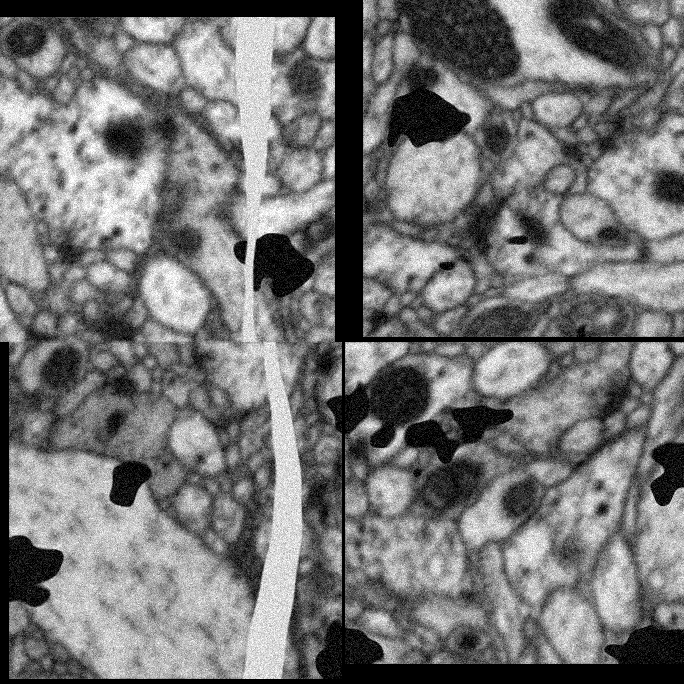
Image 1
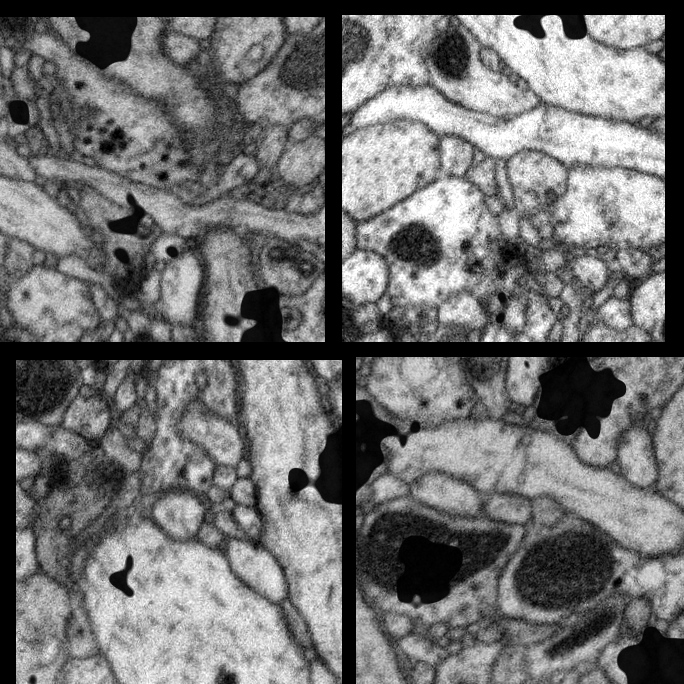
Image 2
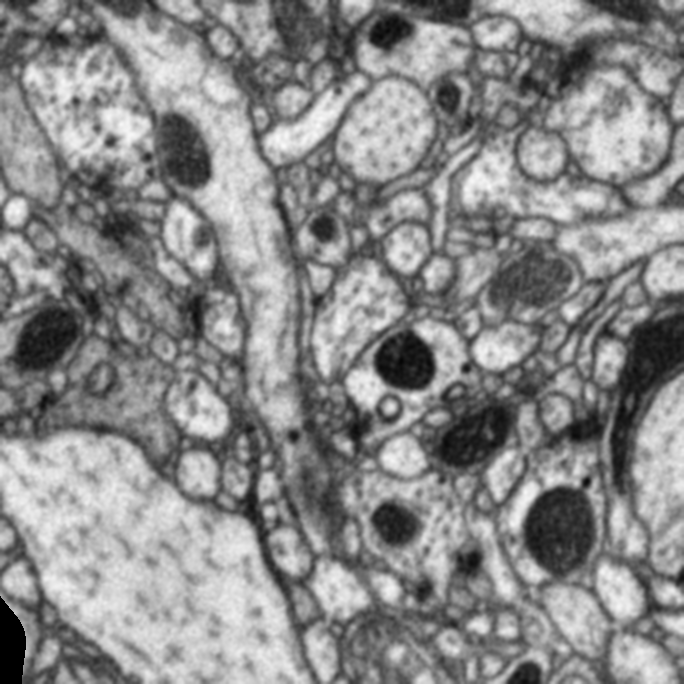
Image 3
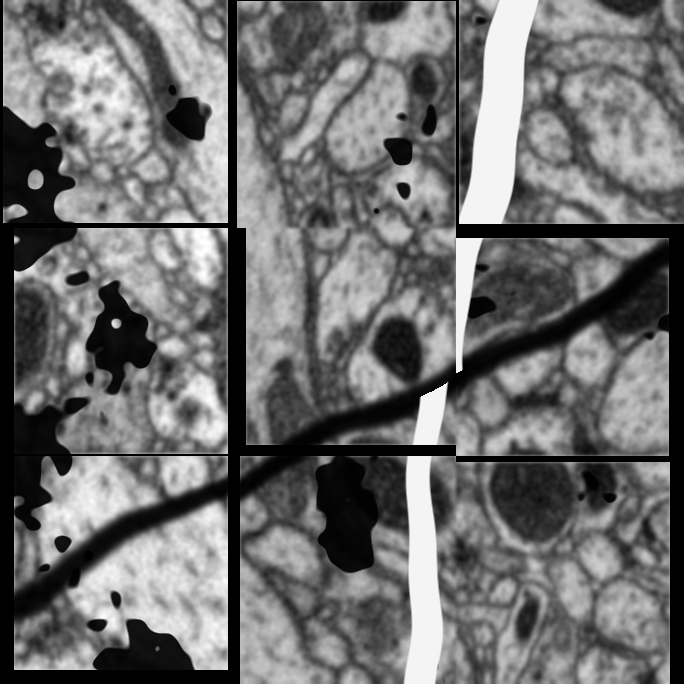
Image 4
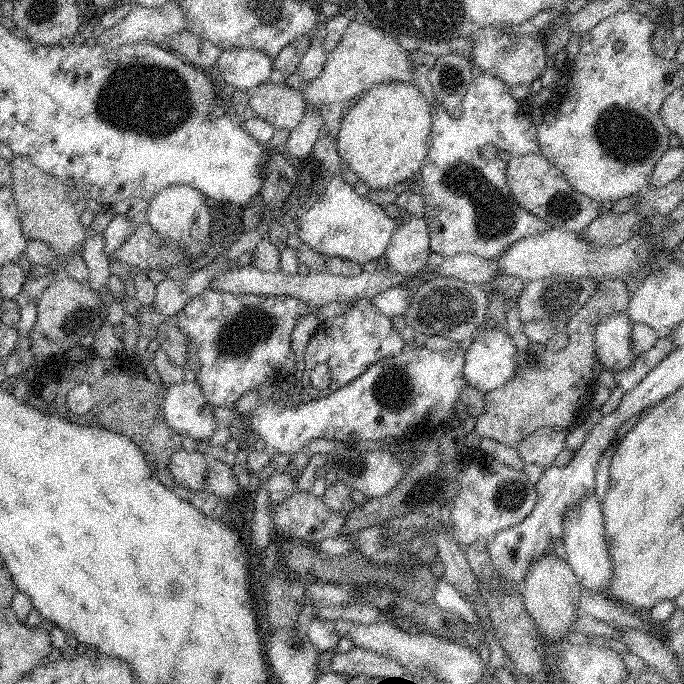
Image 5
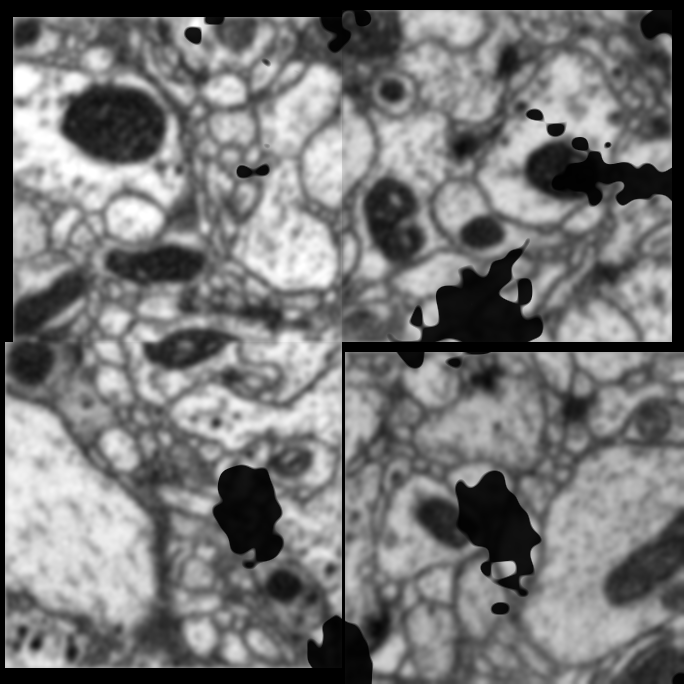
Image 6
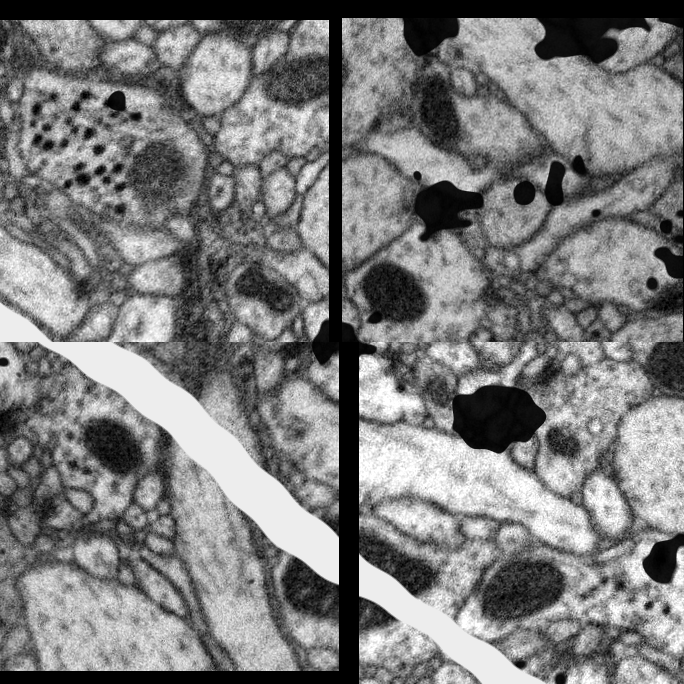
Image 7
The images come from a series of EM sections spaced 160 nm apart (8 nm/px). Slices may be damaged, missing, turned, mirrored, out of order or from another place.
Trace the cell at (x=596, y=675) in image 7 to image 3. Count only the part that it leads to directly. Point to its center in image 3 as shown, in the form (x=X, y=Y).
(x=622, y=595)

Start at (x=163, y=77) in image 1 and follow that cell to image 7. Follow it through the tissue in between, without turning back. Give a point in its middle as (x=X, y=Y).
(x=173, y=45)

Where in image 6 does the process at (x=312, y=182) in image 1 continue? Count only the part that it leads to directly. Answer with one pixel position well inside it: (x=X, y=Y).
(x=239, y=128)

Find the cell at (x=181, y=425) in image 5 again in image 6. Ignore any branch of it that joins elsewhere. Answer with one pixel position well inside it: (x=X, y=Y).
(x=111, y=382)

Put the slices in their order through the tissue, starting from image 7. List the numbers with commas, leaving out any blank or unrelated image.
7, 2, 4, 3, 1, 5, 6

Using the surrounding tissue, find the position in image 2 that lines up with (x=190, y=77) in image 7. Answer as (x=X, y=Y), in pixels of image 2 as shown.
(x=223, y=60)

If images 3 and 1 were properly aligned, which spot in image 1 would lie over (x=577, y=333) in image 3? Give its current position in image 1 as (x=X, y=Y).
(x=619, y=358)

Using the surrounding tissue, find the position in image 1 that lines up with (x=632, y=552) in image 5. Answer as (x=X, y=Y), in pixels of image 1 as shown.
(x=644, y=553)

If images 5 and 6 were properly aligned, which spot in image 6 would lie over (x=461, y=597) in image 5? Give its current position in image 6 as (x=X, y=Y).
(x=399, y=634)

